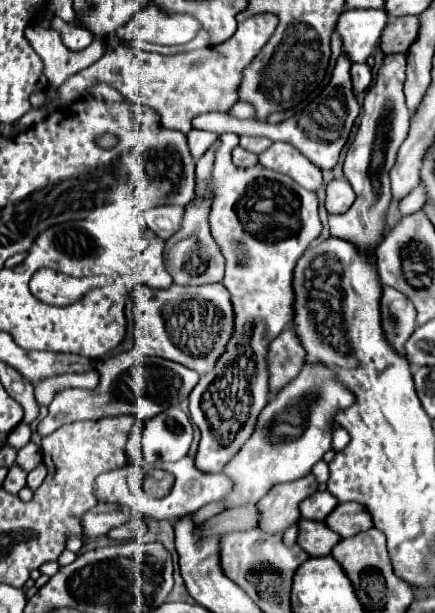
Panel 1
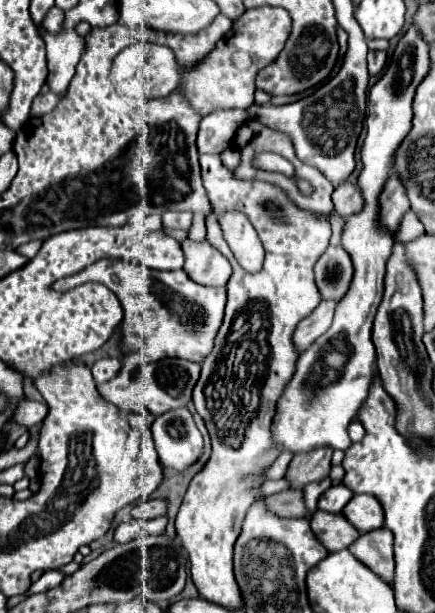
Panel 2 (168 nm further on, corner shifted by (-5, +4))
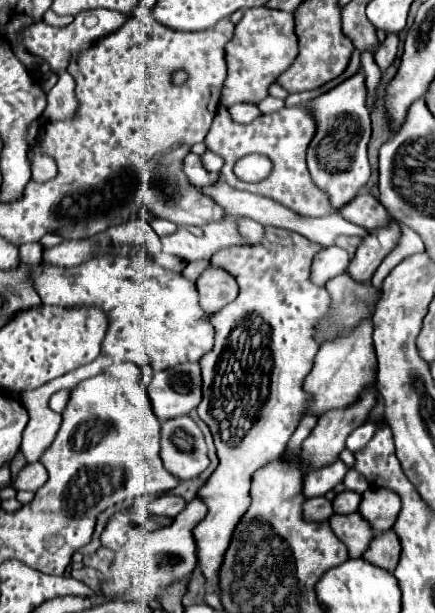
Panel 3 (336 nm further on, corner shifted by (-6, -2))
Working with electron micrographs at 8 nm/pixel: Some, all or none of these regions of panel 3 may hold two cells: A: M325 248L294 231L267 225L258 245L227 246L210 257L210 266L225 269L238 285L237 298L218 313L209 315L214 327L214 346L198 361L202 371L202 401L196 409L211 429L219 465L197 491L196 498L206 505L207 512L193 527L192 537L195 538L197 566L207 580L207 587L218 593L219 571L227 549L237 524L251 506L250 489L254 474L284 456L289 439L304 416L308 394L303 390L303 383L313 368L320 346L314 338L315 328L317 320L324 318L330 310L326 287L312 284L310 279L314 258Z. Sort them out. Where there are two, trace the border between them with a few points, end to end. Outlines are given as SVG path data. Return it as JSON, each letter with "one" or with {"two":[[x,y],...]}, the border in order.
{"A":"one"}

